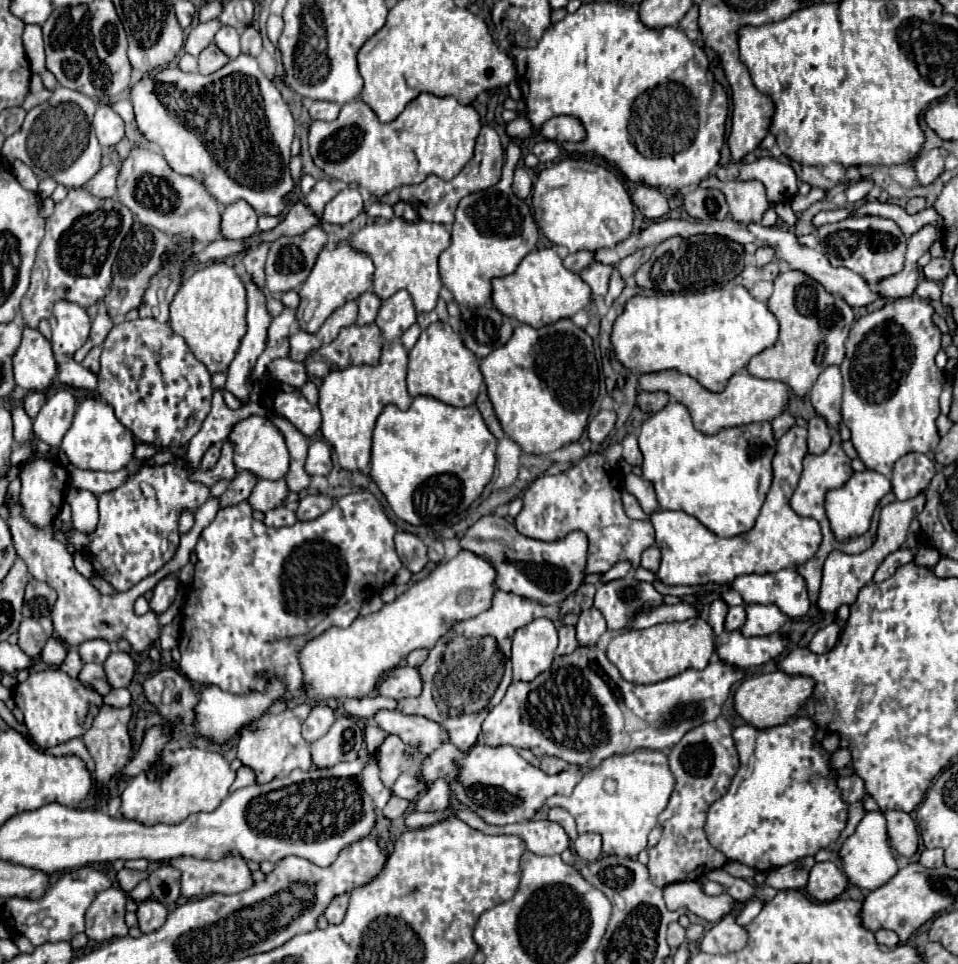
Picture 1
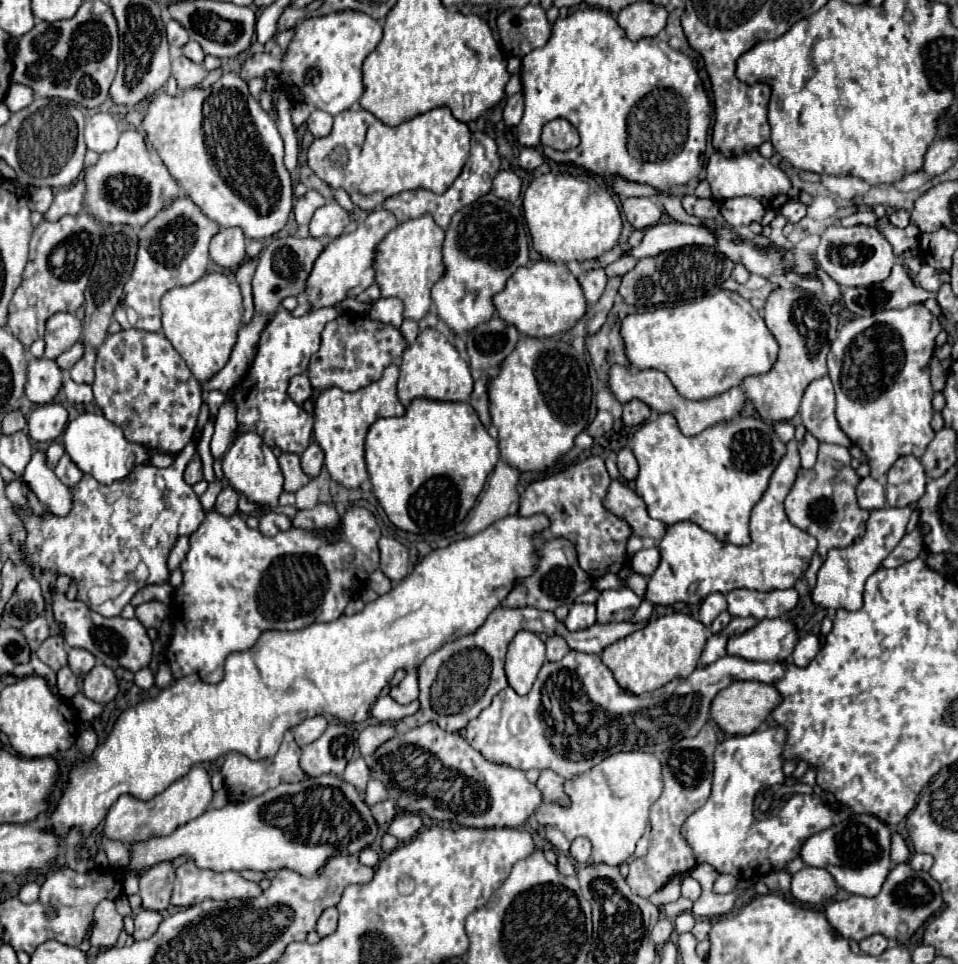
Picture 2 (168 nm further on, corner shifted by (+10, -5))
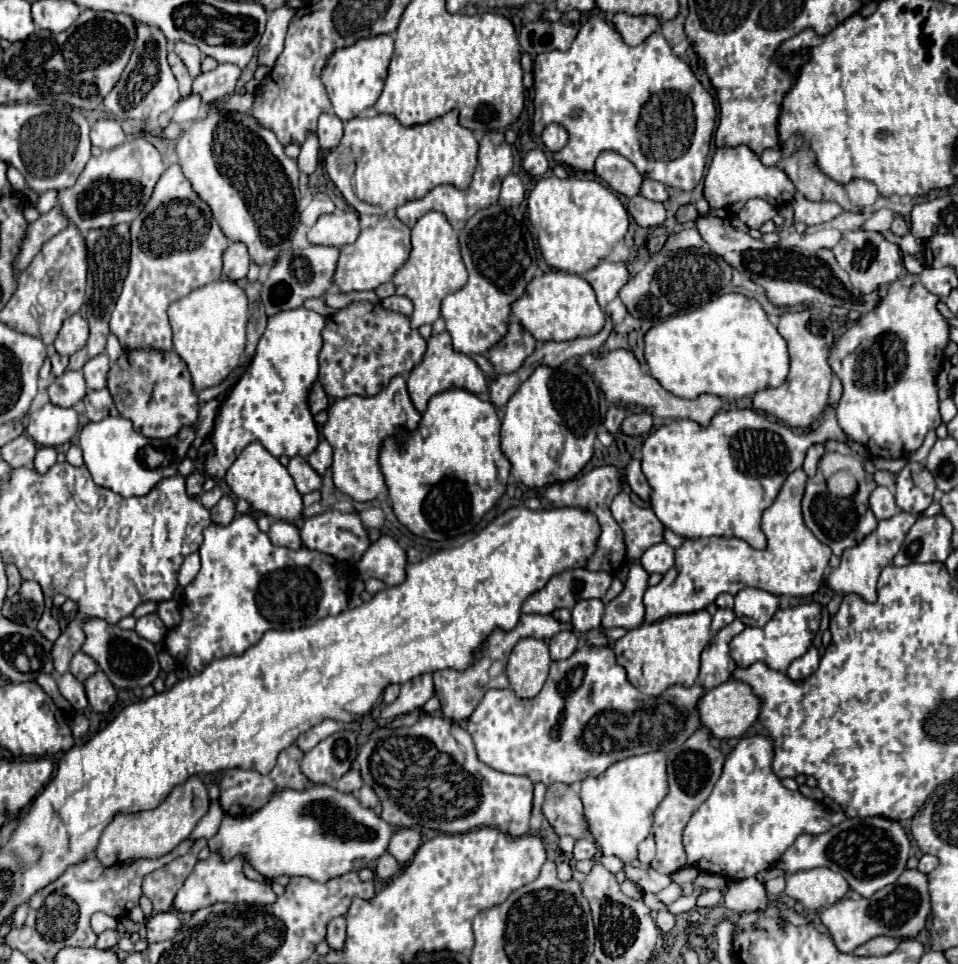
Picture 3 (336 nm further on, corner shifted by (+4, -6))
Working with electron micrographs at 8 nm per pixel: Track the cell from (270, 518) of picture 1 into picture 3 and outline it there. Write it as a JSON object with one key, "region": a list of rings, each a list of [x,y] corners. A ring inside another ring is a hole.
{"region":[[[275,520],[271,524],[269,538],[271,538],[273,544],[279,544],[279,546],[285,546],[285,548],[291,548],[291,550],[301,548],[299,528],[295,524],[291,524],[291,522],[285,522],[285,520]]]}

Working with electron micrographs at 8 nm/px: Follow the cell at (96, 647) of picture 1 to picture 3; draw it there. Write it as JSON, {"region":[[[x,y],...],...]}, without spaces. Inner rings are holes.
{"region":[[[77,652],[77,654],[73,656],[73,660],[71,660],[69,672],[71,672],[77,680],[85,682],[91,674],[97,672],[97,668],[99,668],[99,666],[95,664],[95,660],[91,660],[91,656],[87,656],[87,654],[83,654],[83,652]]]}

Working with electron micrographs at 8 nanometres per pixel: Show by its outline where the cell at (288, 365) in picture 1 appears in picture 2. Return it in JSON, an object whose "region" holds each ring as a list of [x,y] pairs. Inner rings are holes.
{"region":[[[301,373],[301,375],[297,375],[297,377],[291,379],[291,383],[289,383],[289,395],[291,395],[291,399],[297,405],[303,405],[307,399],[311,399],[313,387],[311,387],[311,383],[309,383],[309,379],[307,379],[305,373]]]}

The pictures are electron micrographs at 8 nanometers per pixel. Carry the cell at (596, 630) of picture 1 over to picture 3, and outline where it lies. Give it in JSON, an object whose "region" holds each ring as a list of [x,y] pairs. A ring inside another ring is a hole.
{"region":[[[579,600],[575,604],[575,608],[571,610],[573,618],[571,624],[575,630],[579,632],[587,632],[593,628],[601,626],[601,618],[603,618],[603,602],[601,600]]]}

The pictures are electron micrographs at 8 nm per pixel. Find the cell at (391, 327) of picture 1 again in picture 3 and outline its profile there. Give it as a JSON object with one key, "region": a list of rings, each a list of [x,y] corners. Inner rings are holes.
{"region":[[[389,296],[389,298],[381,300],[381,304],[383,304],[383,308],[395,310],[395,312],[399,312],[403,316],[411,316],[411,312],[413,312],[413,304],[405,296]]]}

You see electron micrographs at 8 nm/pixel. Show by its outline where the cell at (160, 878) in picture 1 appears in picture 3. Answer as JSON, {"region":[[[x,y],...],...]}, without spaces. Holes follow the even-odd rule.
{"region":[[[197,840],[187,854],[171,860],[163,868],[159,868],[159,870],[151,872],[149,876],[145,876],[143,894],[153,902],[153,912],[171,910],[179,886],[191,874],[193,866],[197,862],[197,854],[205,846],[207,846],[207,840]]]}

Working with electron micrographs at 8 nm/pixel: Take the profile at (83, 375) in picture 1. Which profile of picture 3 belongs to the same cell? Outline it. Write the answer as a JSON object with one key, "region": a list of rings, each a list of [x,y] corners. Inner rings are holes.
{"region":[[[103,388],[103,390],[87,390],[83,402],[85,402],[87,416],[89,416],[91,422],[103,420],[103,418],[109,414],[109,408],[111,408],[111,404],[113,404],[107,388]]]}

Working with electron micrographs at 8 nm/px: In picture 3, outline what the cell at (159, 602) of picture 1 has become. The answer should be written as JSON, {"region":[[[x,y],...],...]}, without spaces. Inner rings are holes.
{"region":[[[153,612],[153,614],[147,614],[147,616],[143,616],[143,618],[137,620],[135,632],[137,632],[139,636],[143,636],[145,640],[151,640],[151,642],[155,644],[155,642],[159,642],[159,640],[165,638],[167,628],[165,628],[165,624],[159,620],[157,612]]]}

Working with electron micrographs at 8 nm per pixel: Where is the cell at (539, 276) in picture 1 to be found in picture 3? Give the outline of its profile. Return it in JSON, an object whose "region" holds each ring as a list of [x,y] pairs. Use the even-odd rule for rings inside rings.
{"region":[[[551,270],[539,278],[533,278],[525,294],[511,304],[511,314],[535,336],[535,340],[573,340],[577,336],[593,336],[605,324],[605,312],[601,312],[591,284],[579,276],[561,270]]]}

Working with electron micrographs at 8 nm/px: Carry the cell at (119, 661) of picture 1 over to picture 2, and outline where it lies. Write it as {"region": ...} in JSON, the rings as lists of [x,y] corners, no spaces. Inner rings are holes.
{"region":[[[97,663],[93,667],[93,671],[89,671],[89,675],[85,675],[81,689],[83,689],[83,695],[95,703],[109,703],[115,699],[119,685],[117,685],[115,673],[109,667],[105,667],[103,663]]]}

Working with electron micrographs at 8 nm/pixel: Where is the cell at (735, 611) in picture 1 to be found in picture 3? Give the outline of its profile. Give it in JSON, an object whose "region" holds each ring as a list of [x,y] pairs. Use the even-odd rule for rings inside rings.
{"region":[[[719,608],[719,610],[715,612],[715,616],[713,616],[713,624],[711,624],[713,634],[719,632],[721,628],[725,628],[727,624],[731,624],[733,620],[735,620],[735,612],[733,612],[733,610],[723,610],[723,608]]]}

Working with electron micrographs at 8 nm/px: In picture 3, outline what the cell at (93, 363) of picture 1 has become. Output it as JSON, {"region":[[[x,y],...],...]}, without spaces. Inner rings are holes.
{"region":[[[99,354],[95,358],[91,358],[85,366],[83,366],[83,374],[85,374],[85,382],[87,388],[99,390],[107,386],[107,372],[109,372],[109,358],[107,354]]]}

